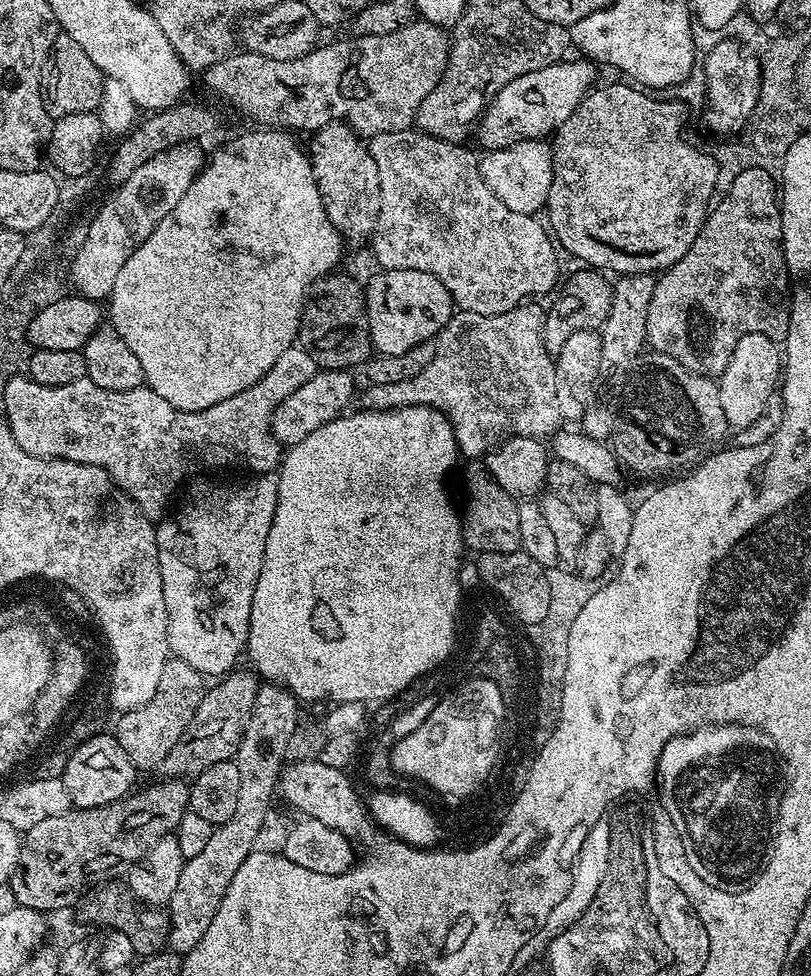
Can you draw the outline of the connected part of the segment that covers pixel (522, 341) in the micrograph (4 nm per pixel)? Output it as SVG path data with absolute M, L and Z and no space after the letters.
M525 302L511 308L509 312L493 316L453 311L448 325L435 337L436 349L434 358L430 358L431 367L419 378L410 378L397 384L372 384L372 390L364 396L365 403L390 405L410 400L433 401L434 406L440 409L452 424L456 435L455 444L467 449L475 458L483 457L493 447L497 438L551 437L561 427L562 413L558 402L556 361L553 353L544 345L546 312L536 304L539 303Z

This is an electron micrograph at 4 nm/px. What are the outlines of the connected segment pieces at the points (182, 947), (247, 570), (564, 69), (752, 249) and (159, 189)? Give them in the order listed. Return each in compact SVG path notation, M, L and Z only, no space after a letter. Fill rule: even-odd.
M266 682L258 690L250 722L246 722L246 734L242 734L242 742L234 757L238 766L238 807L224 824L215 825L207 833L206 847L199 854L194 854L194 858L185 860L174 898L170 898L166 905L169 916L166 944L177 954L198 946L202 934L206 934L210 922L214 922L218 906L230 882L234 882L234 874L238 874L238 866L242 866L242 862L246 862L248 855L257 847L256 839L272 808L272 795L278 792L280 773L286 763L286 742L290 741L290 734L294 733L298 723L296 707L296 697L279 684Z
M275 471L261 472L248 479L252 480L246 481L245 484L236 484L233 488L204 488L197 496L190 497L176 513L173 511L171 514L165 515L155 525L158 562L162 574L162 594L166 598L166 614L168 615L168 647L175 659L190 662L190 666L194 666L194 670L198 670L206 678L227 676L237 667L236 652L245 651L250 630L250 610L254 602L254 586L258 582L258 574L262 570L266 538L270 538L270 526L274 522L274 510L278 506L278 476Z
M565 58L559 64L542 66L542 70L534 70L530 74L522 74L522 78L514 78L514 82L506 82L502 90L496 92L496 97L491 100L480 116L480 119L474 129L475 139L480 139L481 149L493 152L514 146L518 142L527 140L544 140L551 137L570 114L584 101L585 96L592 91L597 83L596 71L597 65L587 58Z
M745 174L736 180L736 188L728 192L728 200L720 202L719 210L716 210L716 216L708 216L704 221L702 230L698 234L700 238L700 260L688 260L687 254L682 254L684 259L684 268L696 268L700 276L692 276L692 280L700 280L700 284L661 284L656 281L654 286L654 298L650 298L650 309L652 310L652 328L646 326L646 344L651 351L670 354L674 362L682 362L686 370L697 372L703 376L719 378L726 370L726 362L730 362L730 354L734 354L734 346L738 346L738 338L742 334L757 332L766 334L772 340L783 342L788 333L789 319L791 314L784 312L784 261L780 260L780 247L784 244L778 239L780 237L780 220L776 216L776 196L772 196L772 180L760 180L760 176L755 174Z
M189 142L154 154L154 158L142 162L142 166L138 166L138 170L126 178L128 184L124 186L124 191L102 206L103 212L76 260L75 278L84 292L99 296L114 287L120 265L126 263L126 258L130 258L130 254L134 254L134 250L138 250L146 238L150 238L149 228L152 228L152 224L168 216L174 206L178 206L182 194L190 188L196 173L204 167L206 152L204 156L200 146L199 143Z

